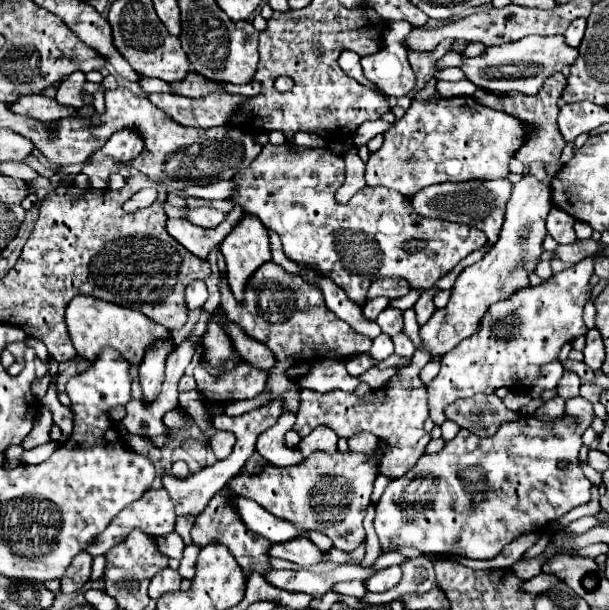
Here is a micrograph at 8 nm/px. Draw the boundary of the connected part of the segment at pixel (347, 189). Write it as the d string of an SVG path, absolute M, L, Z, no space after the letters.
M351 149L351 153L345 155L347 165L347 179L343 187L337 191L337 201L347 203L359 189L365 187L365 163L359 159L357 149Z

